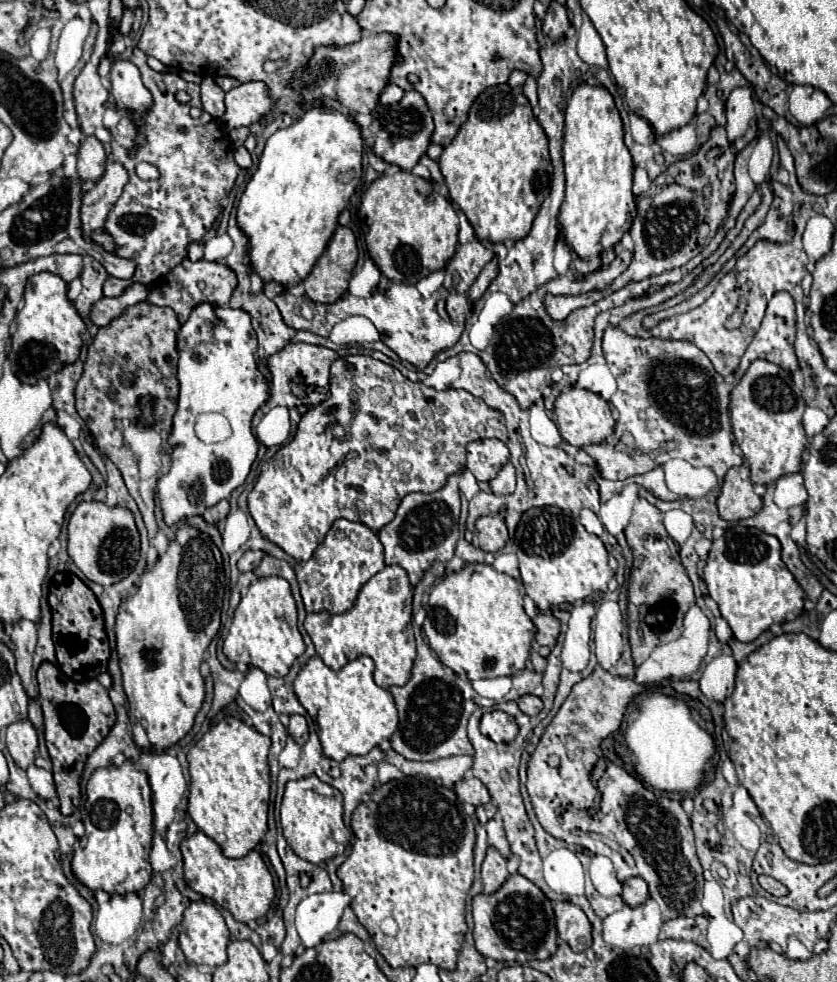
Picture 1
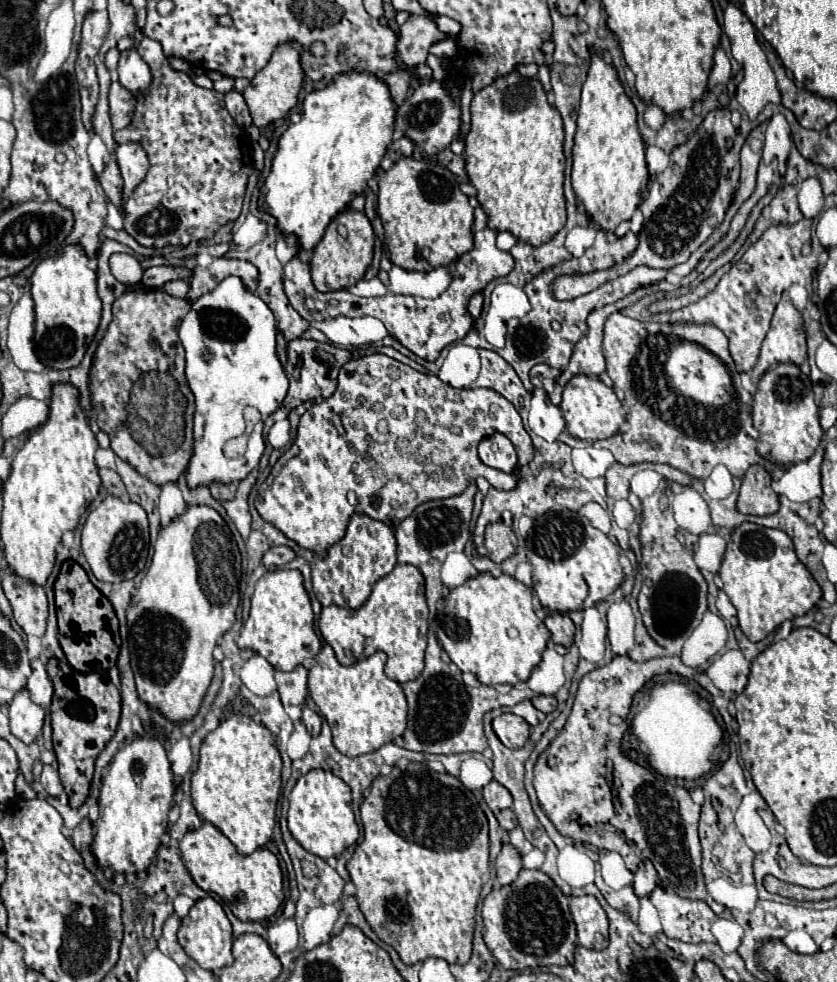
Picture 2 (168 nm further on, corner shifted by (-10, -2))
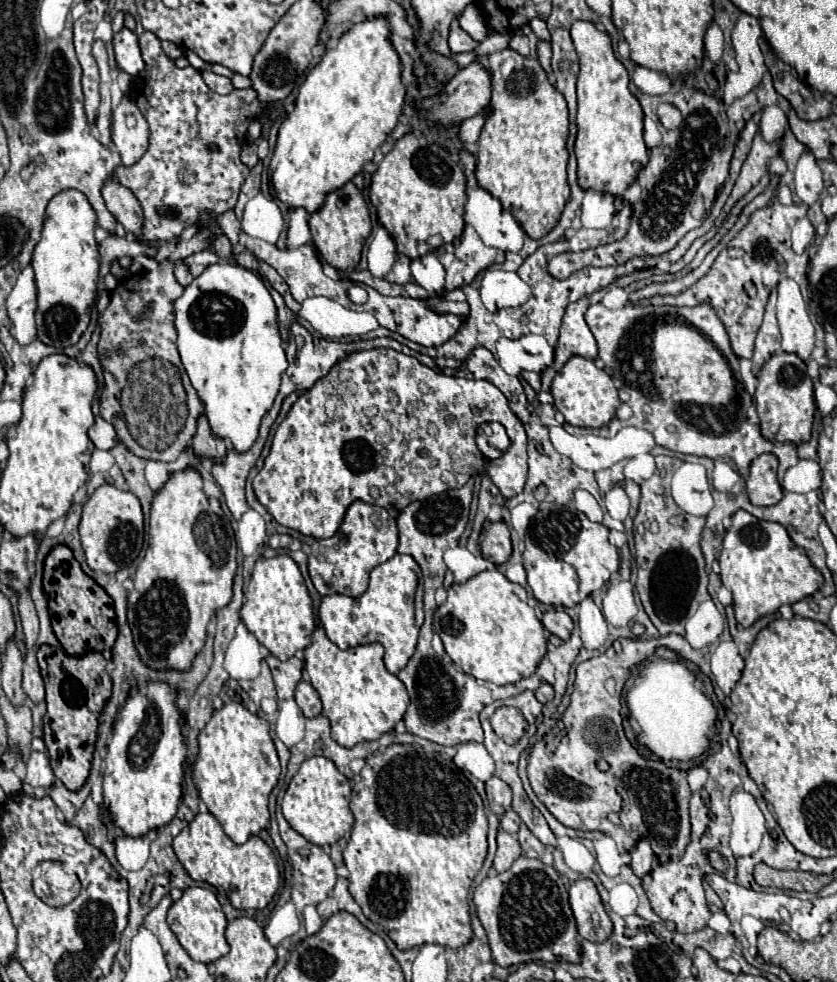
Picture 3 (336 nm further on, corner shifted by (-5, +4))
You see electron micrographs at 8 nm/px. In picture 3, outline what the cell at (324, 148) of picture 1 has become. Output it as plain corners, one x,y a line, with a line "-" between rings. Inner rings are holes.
374,18
352,26
310,70
294,112
282,122
272,154
272,188
288,208
318,212
330,192
336,192
370,162
398,124
404,104
400,60
388,42
388,24

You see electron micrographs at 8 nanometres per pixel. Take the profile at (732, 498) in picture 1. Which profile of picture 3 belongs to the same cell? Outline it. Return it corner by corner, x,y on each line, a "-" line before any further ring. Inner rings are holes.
762,454
750,464
750,474
746,478
746,494
754,506
772,506
782,498
776,468
778,460
774,454

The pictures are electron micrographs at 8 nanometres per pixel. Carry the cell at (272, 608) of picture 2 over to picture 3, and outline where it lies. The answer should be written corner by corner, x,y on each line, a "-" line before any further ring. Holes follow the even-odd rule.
288,554
260,558
256,562
252,580
244,594
240,618
246,628
256,636
256,640
282,662
292,658
296,650
306,650
312,644
312,632
316,628
312,600
298,564

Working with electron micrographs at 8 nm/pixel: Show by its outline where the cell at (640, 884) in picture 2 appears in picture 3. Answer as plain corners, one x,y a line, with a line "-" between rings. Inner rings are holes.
640,840
634,850
630,852
632,856
632,862
630,862
630,868
632,872
638,876
638,878
644,878
650,868
652,868
652,860
654,860
654,852
650,850
650,842
648,840

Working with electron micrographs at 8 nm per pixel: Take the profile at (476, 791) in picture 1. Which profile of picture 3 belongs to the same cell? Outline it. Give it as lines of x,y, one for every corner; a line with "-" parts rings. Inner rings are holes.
492,776
486,782
486,798
490,804
490,810
498,816
502,816
510,804
512,804
512,790
506,782
502,782
498,776

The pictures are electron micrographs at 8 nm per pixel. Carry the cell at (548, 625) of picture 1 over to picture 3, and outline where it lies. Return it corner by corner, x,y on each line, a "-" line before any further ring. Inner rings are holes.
550,608
550,610
546,610
542,614
542,624
550,634
554,634
554,636
558,636
562,640
568,640
570,632
574,628
572,618
564,610
556,610
556,608

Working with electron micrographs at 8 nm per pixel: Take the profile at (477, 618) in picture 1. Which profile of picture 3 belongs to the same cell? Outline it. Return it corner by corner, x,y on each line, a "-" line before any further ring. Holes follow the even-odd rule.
486,570
462,584
452,584
448,588
448,600
434,612
434,628
444,642
446,654
460,670
478,680
488,680
498,686
514,684
534,674
538,662
546,656
544,626
536,618
536,612
528,606
526,588
510,582
500,570

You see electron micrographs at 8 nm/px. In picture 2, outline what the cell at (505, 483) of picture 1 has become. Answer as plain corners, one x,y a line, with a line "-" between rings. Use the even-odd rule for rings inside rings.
385,354
349,360
339,370
339,382
333,396
313,404
301,416
297,438
261,484
255,508
287,538
319,554
345,536
347,522
355,512
363,512
395,528
419,504
457,496
479,476
489,480
497,490
513,490
517,486
515,474
489,468
477,456
477,444
483,436
491,434
491,424
495,432
503,432
515,442
517,450
533,450
519,412
495,390
453,388
435,374
417,372

